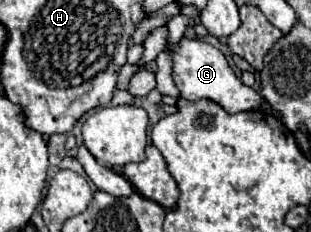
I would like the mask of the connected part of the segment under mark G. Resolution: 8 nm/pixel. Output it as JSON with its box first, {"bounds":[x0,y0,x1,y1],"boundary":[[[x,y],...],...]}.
{"bounds":[165,38,263,114],"boundary":[[[181,38],[179,44],[171,50],[169,42],[165,46],[167,52],[171,52],[173,60],[173,82],[181,94],[181,98],[189,102],[197,102],[201,98],[217,102],[227,114],[243,112],[243,110],[255,110],[263,102],[263,96],[257,94],[253,88],[241,84],[241,80],[235,76],[231,66],[227,64],[227,58],[211,44],[199,40],[199,38]]]}

